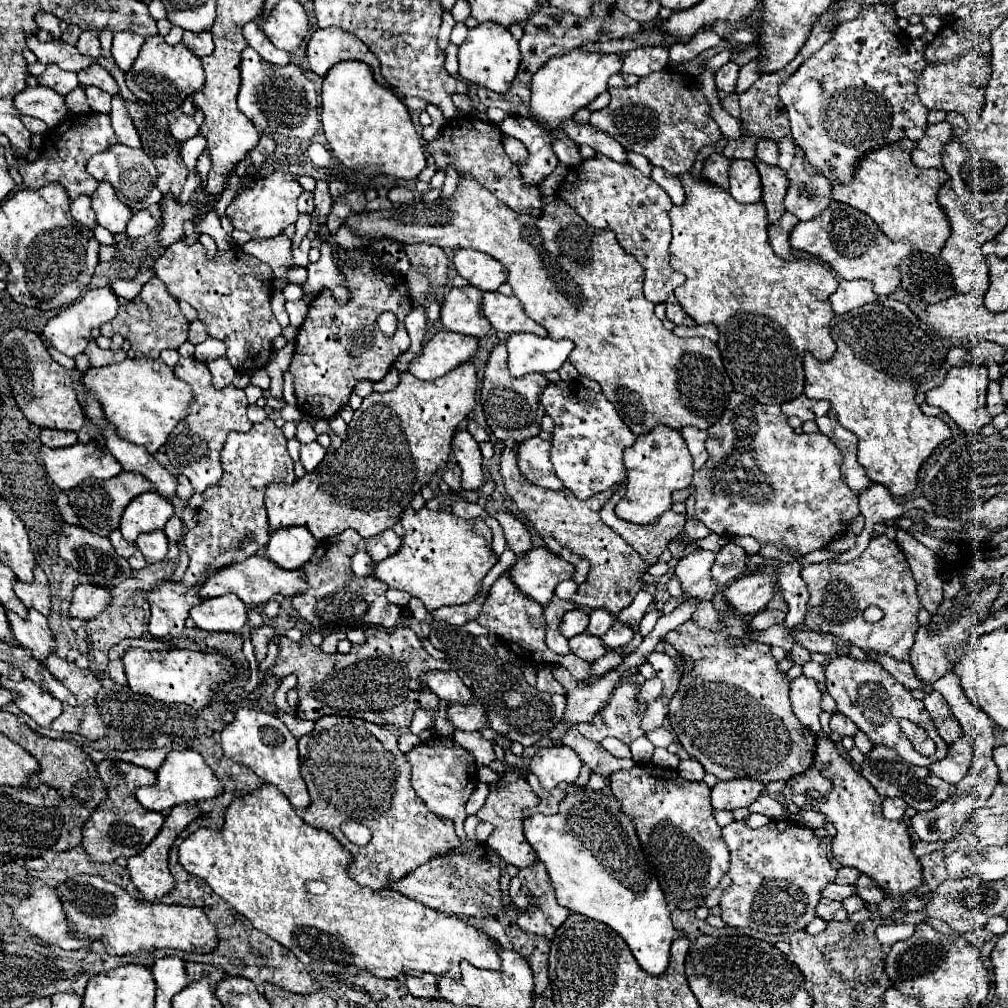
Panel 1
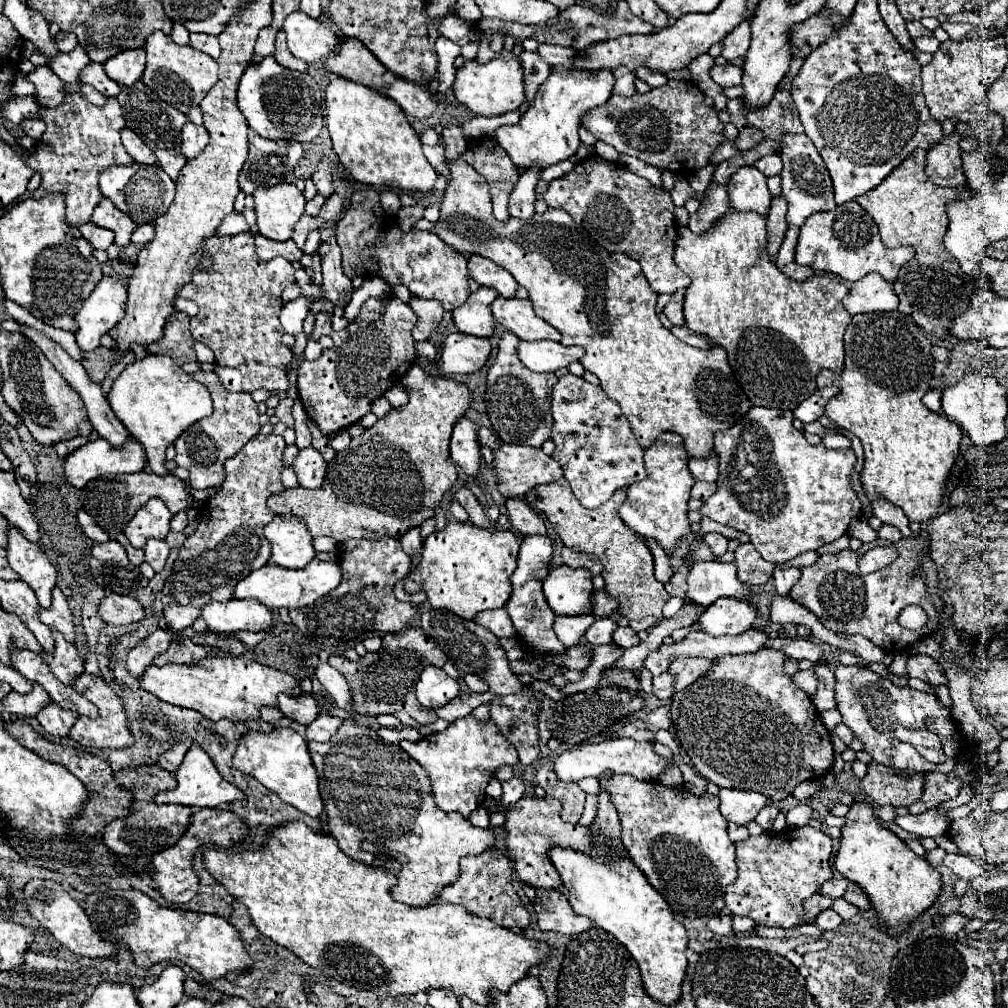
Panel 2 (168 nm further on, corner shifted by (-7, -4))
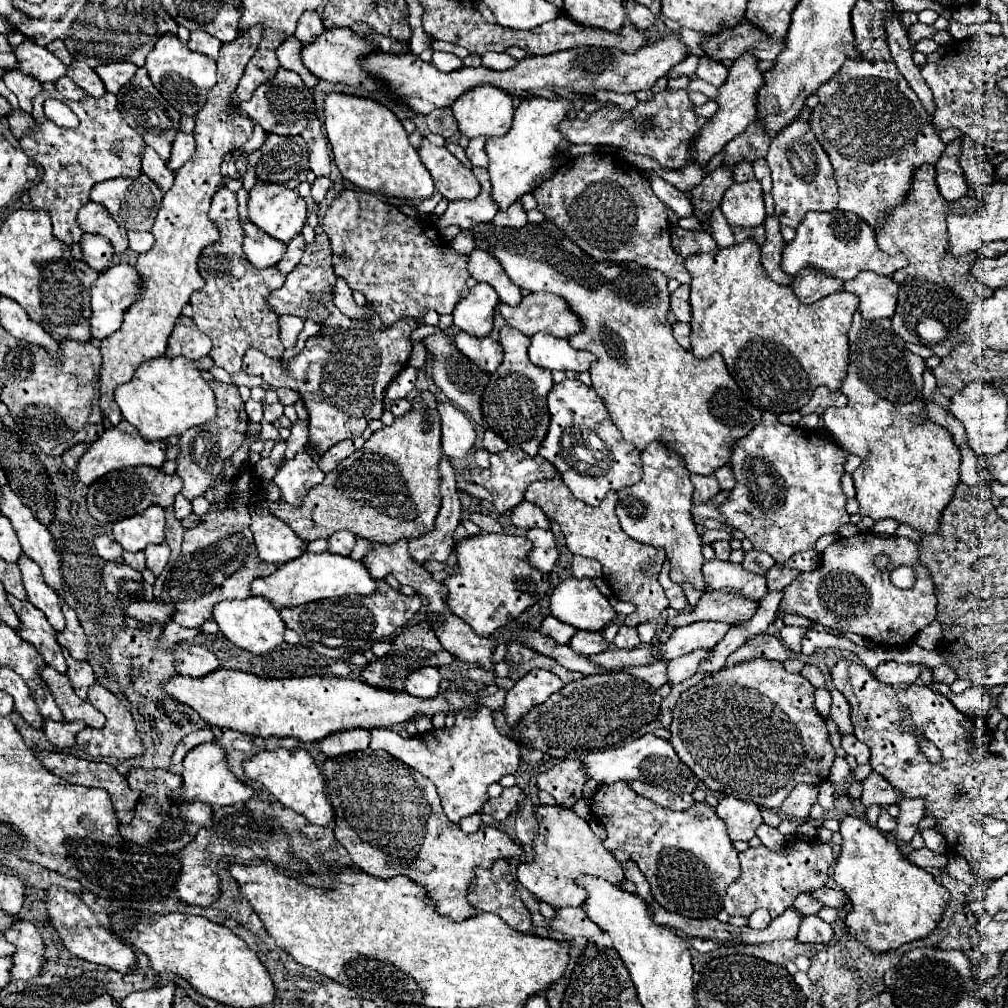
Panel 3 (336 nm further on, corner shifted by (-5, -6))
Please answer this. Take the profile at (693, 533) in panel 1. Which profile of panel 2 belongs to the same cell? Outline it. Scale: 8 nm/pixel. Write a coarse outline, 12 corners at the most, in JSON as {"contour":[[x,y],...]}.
{"contour":[[706,533],[704,543],[716,557],[726,553],[728,539],[720,533]]}

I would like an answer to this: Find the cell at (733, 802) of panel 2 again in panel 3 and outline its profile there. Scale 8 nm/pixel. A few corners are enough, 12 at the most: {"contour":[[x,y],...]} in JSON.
{"contour":[[720,799],[728,835],[750,841],[762,823],[754,803]]}

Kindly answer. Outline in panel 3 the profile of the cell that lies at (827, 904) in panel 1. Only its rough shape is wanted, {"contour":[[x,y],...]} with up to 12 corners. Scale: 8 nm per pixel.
{"contour":[[818,915],[802,917],[798,943],[828,943],[834,931]]}

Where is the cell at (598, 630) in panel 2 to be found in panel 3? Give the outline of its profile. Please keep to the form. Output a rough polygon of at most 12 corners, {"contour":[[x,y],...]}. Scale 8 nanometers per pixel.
{"contour":[[576,631],[568,645],[578,655],[608,649],[600,633]]}

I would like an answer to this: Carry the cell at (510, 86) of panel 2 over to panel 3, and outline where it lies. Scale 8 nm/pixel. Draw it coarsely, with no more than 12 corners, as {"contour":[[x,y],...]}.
{"contour":[[480,85],[452,105],[464,137],[502,137],[512,97]]}

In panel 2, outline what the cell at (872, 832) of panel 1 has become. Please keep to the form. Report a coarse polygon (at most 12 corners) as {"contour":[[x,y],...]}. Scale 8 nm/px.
{"contour":[[868,801],[844,819],[836,871],[888,935],[936,901],[940,873]]}

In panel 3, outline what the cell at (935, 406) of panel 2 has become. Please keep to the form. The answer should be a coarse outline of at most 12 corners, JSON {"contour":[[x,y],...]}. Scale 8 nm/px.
{"contour":[[926,367],[924,377],[924,387],[922,393],[926,399],[932,399],[932,393],[936,389],[934,375]]}

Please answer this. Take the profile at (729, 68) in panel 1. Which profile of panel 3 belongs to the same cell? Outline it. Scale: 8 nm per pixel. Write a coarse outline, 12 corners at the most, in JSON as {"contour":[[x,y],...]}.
{"contour":[[702,55],[696,75],[720,87],[728,77],[722,63]]}

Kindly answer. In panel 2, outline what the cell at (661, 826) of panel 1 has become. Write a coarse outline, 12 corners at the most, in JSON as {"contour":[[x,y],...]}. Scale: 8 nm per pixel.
{"contour":[[614,775],[622,843],[672,911],[736,879],[718,797]]}

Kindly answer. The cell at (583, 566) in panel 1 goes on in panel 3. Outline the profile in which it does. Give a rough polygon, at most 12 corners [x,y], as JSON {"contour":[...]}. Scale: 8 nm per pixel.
{"contour":[[574,555],[572,571],[576,579],[602,577],[596,559]]}

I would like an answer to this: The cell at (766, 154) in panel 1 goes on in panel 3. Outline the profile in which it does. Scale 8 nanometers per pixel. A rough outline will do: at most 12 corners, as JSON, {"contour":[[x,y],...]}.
{"contour":[[764,159],[754,161],[754,175],[764,193],[772,191],[772,179]]}

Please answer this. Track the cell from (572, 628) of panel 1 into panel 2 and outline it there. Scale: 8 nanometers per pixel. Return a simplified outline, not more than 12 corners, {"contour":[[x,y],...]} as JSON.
{"contour":[[558,615],[556,637],[566,645],[578,645],[594,615]]}

